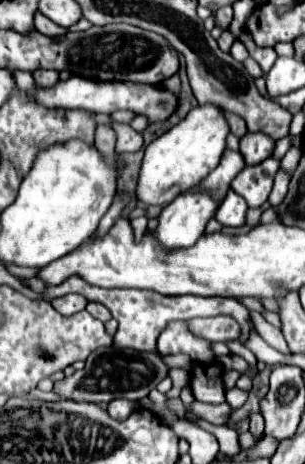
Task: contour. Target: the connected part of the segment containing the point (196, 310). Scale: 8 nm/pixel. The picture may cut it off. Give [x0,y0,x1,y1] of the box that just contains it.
[43,277,253,351]

